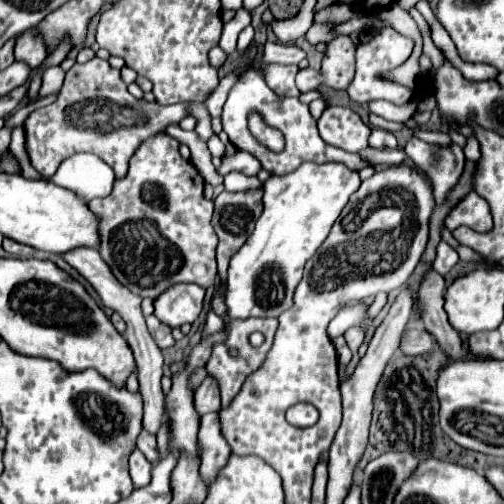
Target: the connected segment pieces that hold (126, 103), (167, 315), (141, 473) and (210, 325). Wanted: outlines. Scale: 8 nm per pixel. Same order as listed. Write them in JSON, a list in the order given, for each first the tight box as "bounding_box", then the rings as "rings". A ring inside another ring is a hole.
[{"bounding_box":[24,58,186,180],"rings":[[[92,58],[86,64],[76,62],[66,72],[66,80],[56,102],[36,108],[28,114],[24,122],[26,150],[32,166],[46,178],[54,176],[64,158],[78,150],[92,150],[92,154],[102,158],[120,180],[128,172],[128,160],[144,140],[166,132],[170,124],[180,124],[180,120],[186,116],[186,104],[160,106],[134,98],[126,90],[126,82],[120,78],[118,68],[112,68],[108,60]],[[152,116],[154,120],[150,120]]]},{"bounding_box":[154,284,204,326],"rings":[[[176,284],[154,300],[154,316],[168,326],[192,324],[204,308],[204,288],[196,284]]]},{"bounding_box":[130,450,152,488],"rings":[[[134,450],[130,454],[130,476],[132,476],[132,482],[136,488],[148,484],[150,470],[152,470],[152,464],[146,460],[146,456],[140,450]]]},{"bounding_box":[202,312,222,336],"rings":[[[210,312],[210,314],[208,314],[208,320],[206,320],[206,324],[204,324],[202,336],[212,336],[212,332],[220,332],[220,328],[222,328],[222,320],[220,320],[214,312]]]}]

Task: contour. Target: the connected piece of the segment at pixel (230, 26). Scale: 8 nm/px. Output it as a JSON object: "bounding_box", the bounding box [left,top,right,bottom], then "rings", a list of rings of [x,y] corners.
{"bounding_box":[220,8,248,54],"rings":[[[244,8],[236,10],[236,16],[224,24],[222,28],[222,38],[220,38],[220,48],[226,54],[234,54],[236,52],[236,40],[238,34],[248,26],[248,12]]]}

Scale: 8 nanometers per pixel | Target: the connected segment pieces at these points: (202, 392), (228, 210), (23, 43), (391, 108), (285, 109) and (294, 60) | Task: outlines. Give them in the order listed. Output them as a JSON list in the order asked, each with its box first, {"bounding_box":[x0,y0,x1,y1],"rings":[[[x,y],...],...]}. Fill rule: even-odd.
[{"bounding_box":[194,376,220,416],"rings":[[[206,376],[206,380],[196,388],[194,408],[200,416],[220,410],[220,390],[218,390],[218,384],[212,376]]]},{"bounding_box":[212,188,262,278],"rings":[[[254,188],[252,192],[226,192],[224,190],[222,194],[216,196],[212,226],[214,226],[214,232],[220,240],[218,250],[216,250],[220,278],[226,278],[226,268],[228,268],[232,254],[246,242],[246,238],[254,230],[254,224],[260,218],[260,214],[262,214],[262,188]]]},{"bounding_box":[14,30,48,68],"rings":[[[26,30],[16,40],[14,56],[16,56],[18,62],[24,62],[30,68],[36,68],[38,64],[42,64],[42,60],[48,54],[46,54],[46,48],[44,48],[44,40],[34,30]]]},{"bounding_box":[368,100,416,122],"rings":[[[372,100],[368,106],[370,106],[370,112],[374,112],[386,120],[392,120],[392,122],[406,122],[416,112],[416,104],[396,106],[386,100]]]},{"bounding_box":[221,70,364,176],"rings":[[[252,70],[252,72],[246,72],[238,84],[232,88],[226,104],[224,104],[223,112],[221,115],[221,121],[223,131],[228,134],[229,141],[238,148],[238,150],[244,150],[244,152],[250,152],[252,156],[256,156],[262,164],[264,170],[268,170],[270,174],[274,176],[286,176],[290,172],[294,172],[300,164],[304,162],[316,162],[316,164],[326,164],[326,162],[344,162],[348,164],[348,168],[354,168],[354,170],[362,170],[364,164],[360,160],[358,154],[350,154],[350,152],[344,152],[344,150],[338,150],[338,148],[332,148],[330,144],[324,144],[324,140],[320,140],[320,134],[318,134],[318,128],[316,128],[316,120],[312,118],[310,110],[306,104],[302,104],[300,100],[296,98],[278,98],[266,84],[266,80],[260,76],[260,72]],[[250,110],[258,110],[264,120],[268,124],[274,124],[276,128],[280,128],[284,134],[286,134],[286,148],[282,152],[270,152],[266,146],[258,144],[252,134],[248,132],[248,112]]]},{"bounding_box":[262,42,306,64],"rings":[[[266,42],[262,50],[262,60],[264,64],[276,64],[276,62],[286,62],[286,64],[298,64],[302,58],[306,58],[306,52],[294,44],[274,44]]]}]

